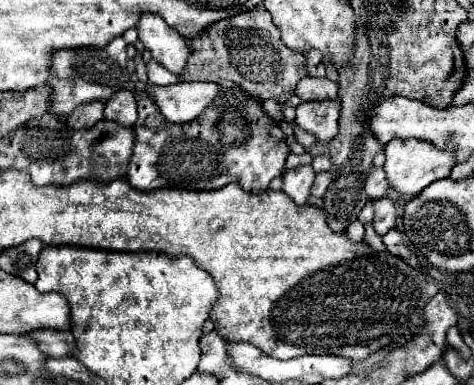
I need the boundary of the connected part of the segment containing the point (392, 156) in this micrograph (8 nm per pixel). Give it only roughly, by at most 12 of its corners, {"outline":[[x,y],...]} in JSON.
{"outline":[[392,139],[384,171],[398,193],[418,195],[448,177],[448,151]]}

